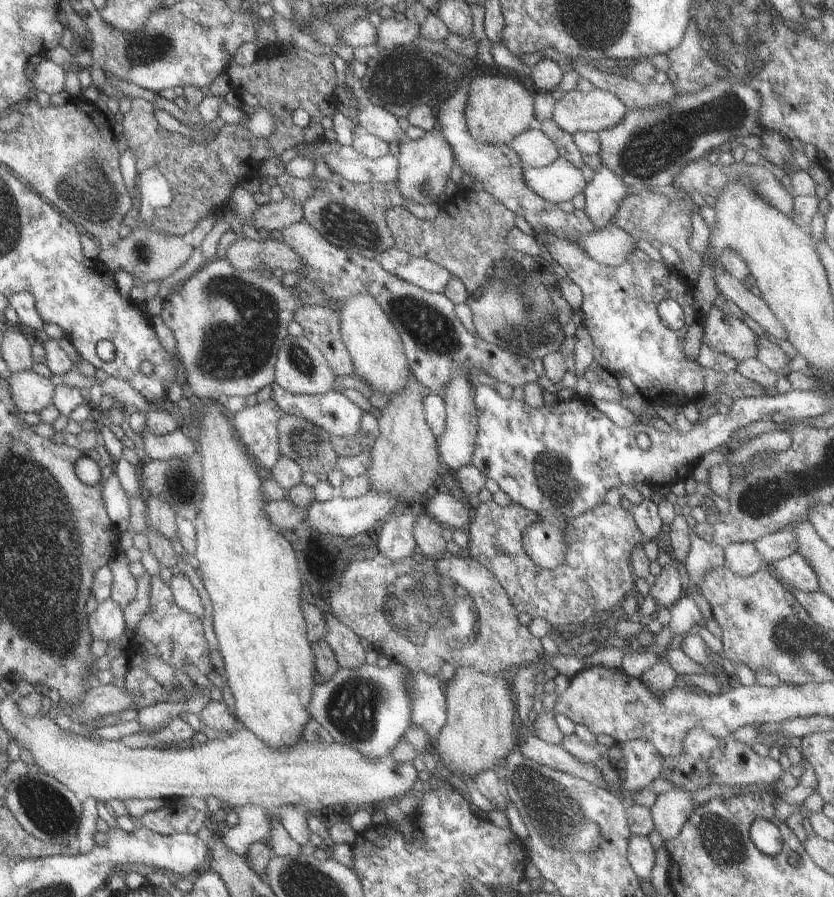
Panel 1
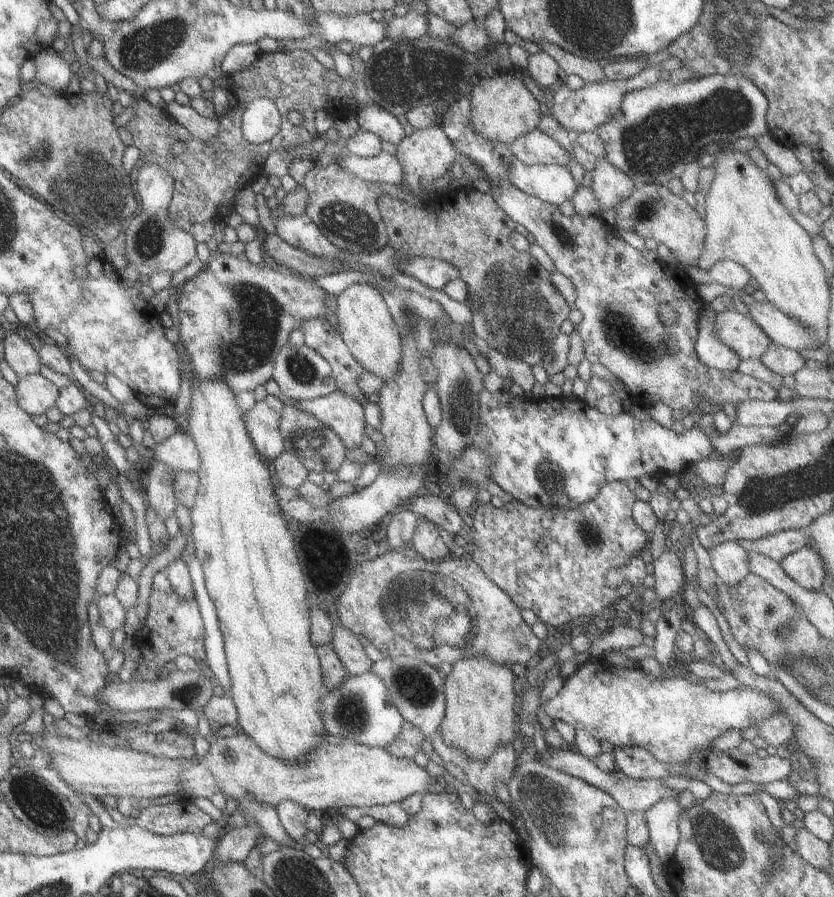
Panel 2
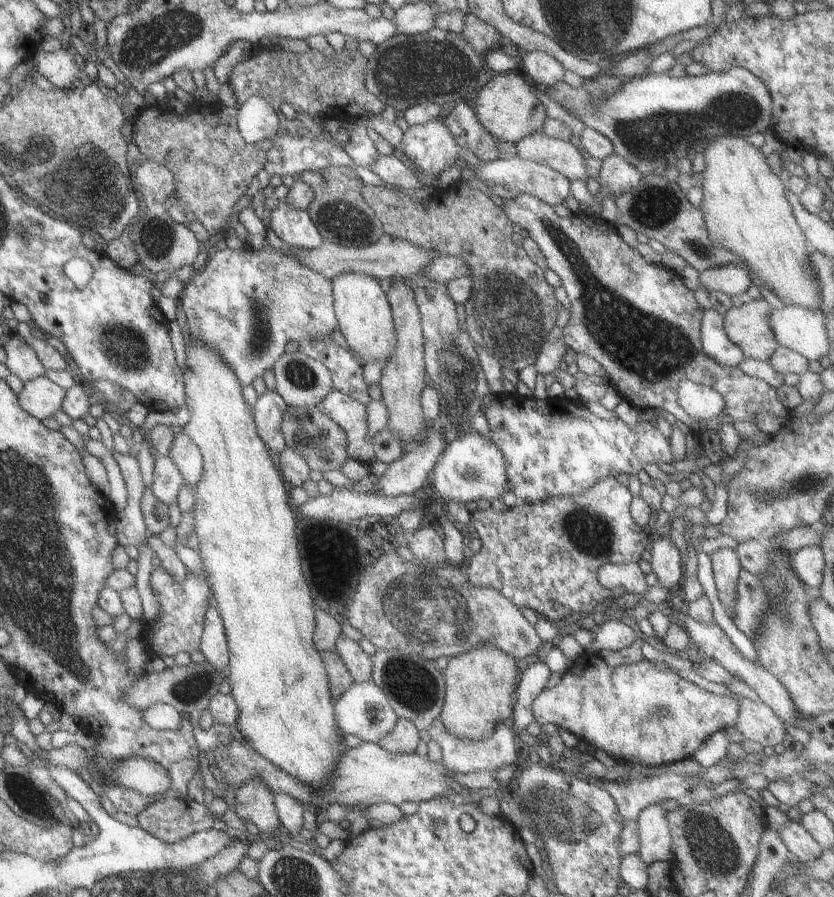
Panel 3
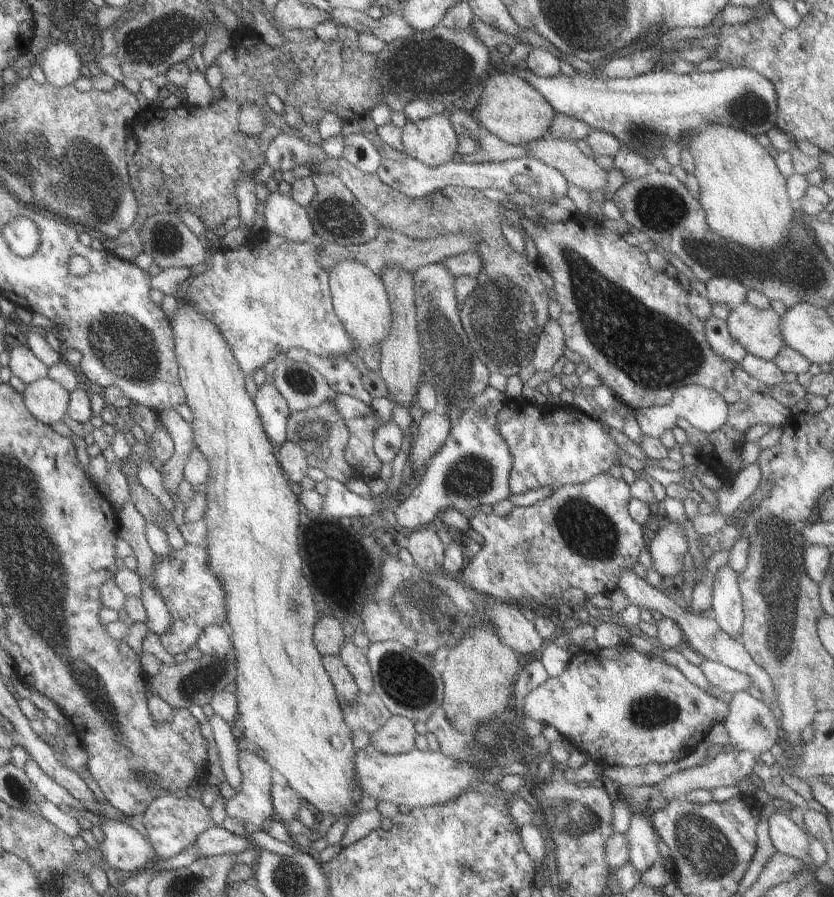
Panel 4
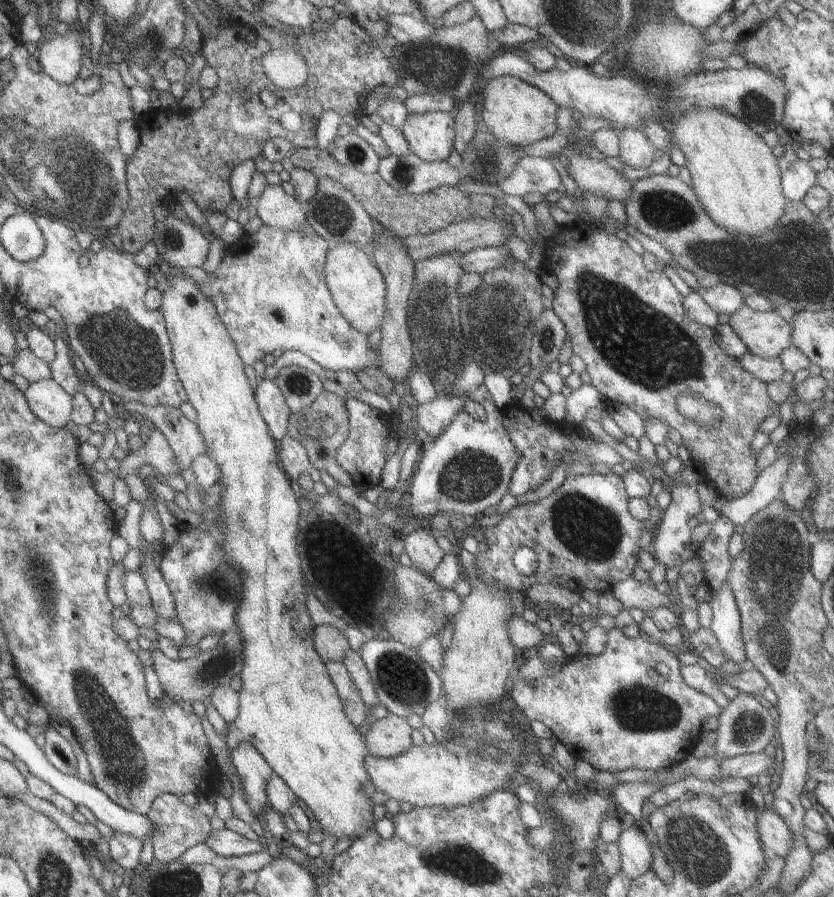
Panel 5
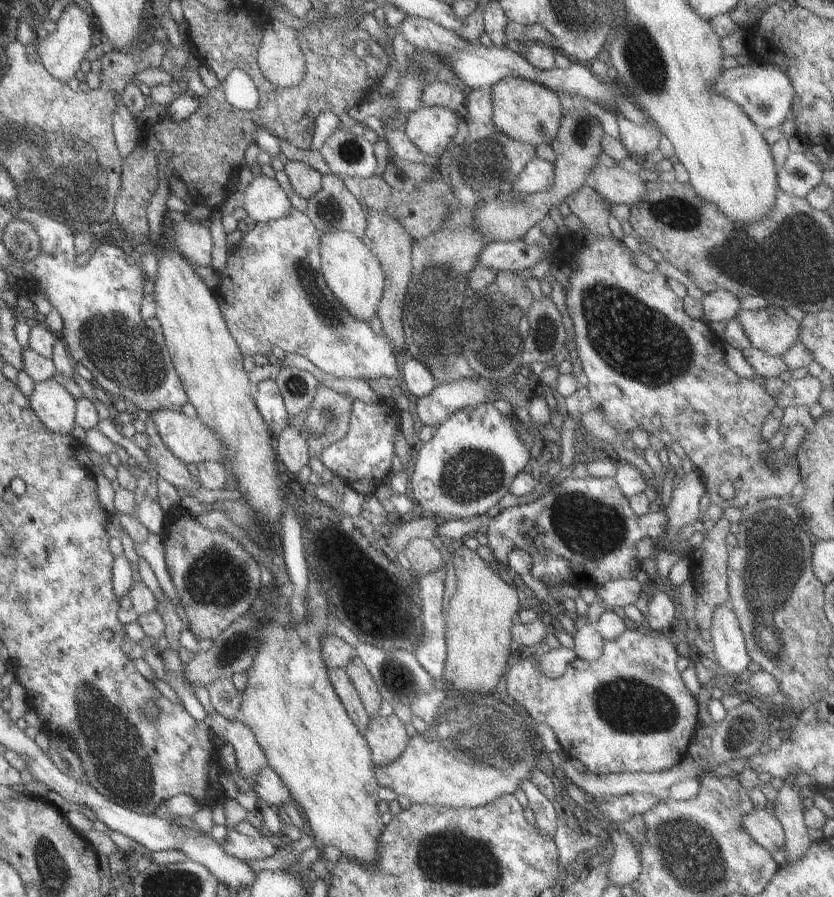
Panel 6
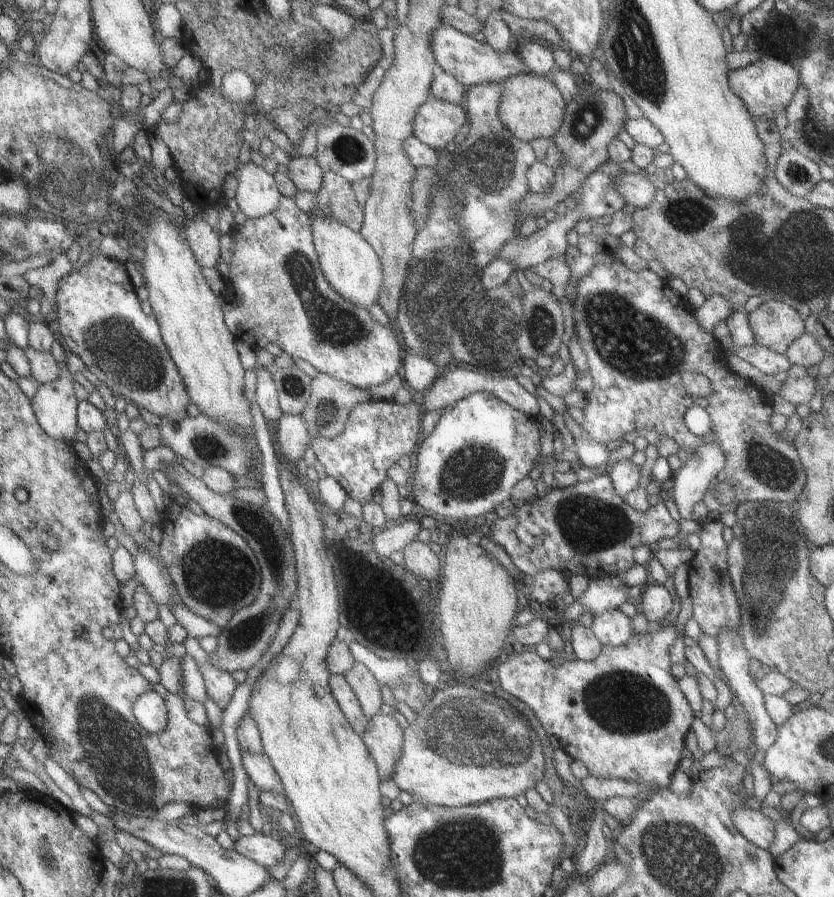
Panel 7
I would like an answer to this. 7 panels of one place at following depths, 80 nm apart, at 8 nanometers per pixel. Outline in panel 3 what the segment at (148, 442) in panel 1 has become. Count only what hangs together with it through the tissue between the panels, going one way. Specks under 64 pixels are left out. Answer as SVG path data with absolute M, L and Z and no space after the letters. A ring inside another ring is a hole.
M176 432L167 456L177 466L182 481L186 484L196 484L201 476L202 457L199 450L182 432Z

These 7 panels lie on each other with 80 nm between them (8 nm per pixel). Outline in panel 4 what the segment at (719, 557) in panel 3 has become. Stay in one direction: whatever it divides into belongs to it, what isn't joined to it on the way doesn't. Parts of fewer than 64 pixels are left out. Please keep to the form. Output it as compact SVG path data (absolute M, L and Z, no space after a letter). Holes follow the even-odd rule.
M719 566L713 576L713 586L710 594L711 620L717 624L719 632L729 636L729 640L739 640L742 626L742 608L737 576L728 566Z

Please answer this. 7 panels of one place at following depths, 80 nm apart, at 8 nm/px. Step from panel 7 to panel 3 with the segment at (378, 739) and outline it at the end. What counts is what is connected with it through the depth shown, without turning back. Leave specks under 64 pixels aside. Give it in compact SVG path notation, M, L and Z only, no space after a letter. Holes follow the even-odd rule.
M398 718L395 726L377 740L376 745L386 752L394 754L410 754L419 744L420 736L417 728L403 718Z

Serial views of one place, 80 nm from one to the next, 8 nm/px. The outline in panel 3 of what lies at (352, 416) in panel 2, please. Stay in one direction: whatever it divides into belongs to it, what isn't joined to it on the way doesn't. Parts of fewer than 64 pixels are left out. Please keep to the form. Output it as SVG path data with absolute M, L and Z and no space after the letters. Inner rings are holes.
M332 389L317 408L325 412L327 418L331 418L340 430L345 432L346 456L349 460L372 464L376 461L370 438L367 438L367 422L365 405L356 402Z

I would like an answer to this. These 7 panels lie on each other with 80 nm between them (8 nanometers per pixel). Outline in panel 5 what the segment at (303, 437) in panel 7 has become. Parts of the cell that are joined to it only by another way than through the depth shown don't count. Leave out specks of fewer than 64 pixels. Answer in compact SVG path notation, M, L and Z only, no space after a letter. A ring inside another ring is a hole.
M289 434L276 442L276 454L285 477L296 482L304 472L310 470L307 454L303 444L293 440Z

